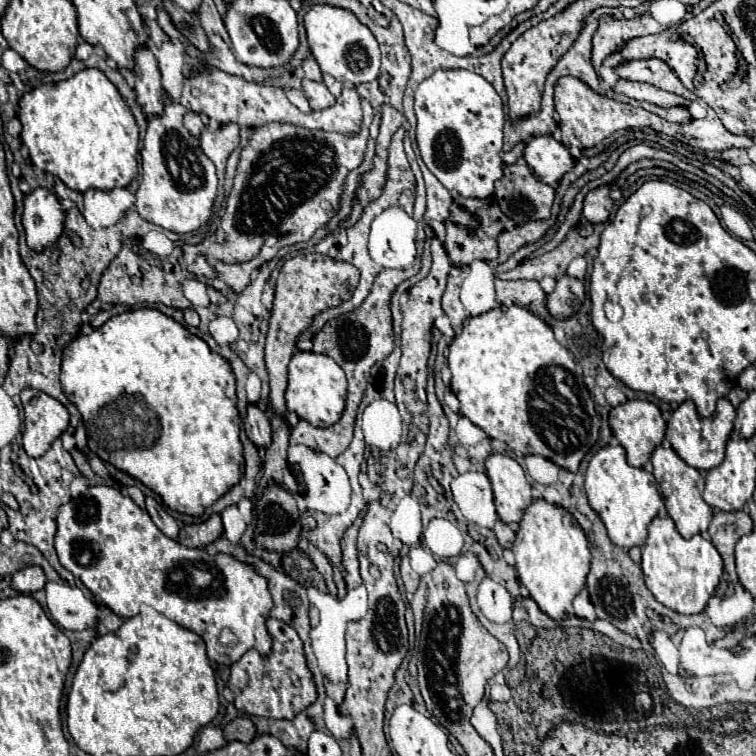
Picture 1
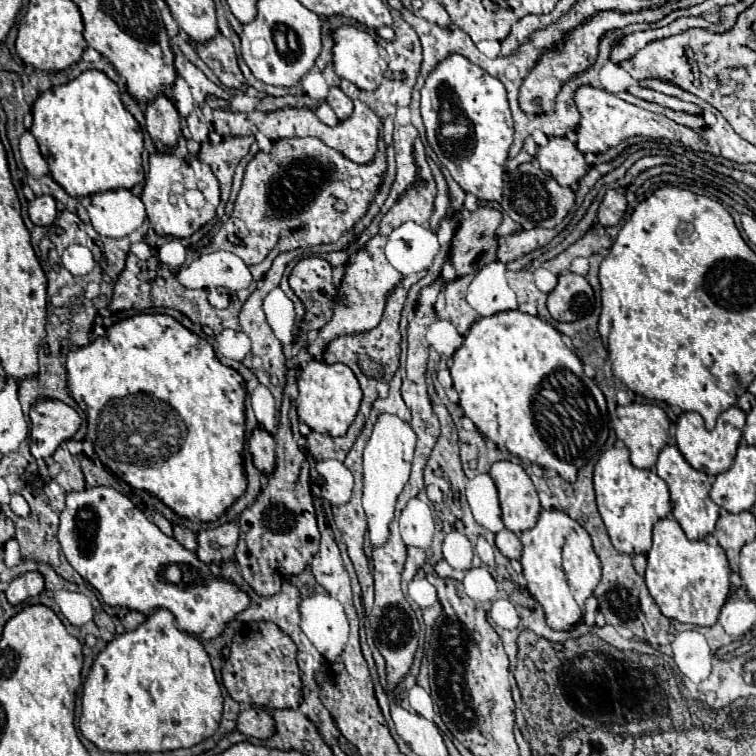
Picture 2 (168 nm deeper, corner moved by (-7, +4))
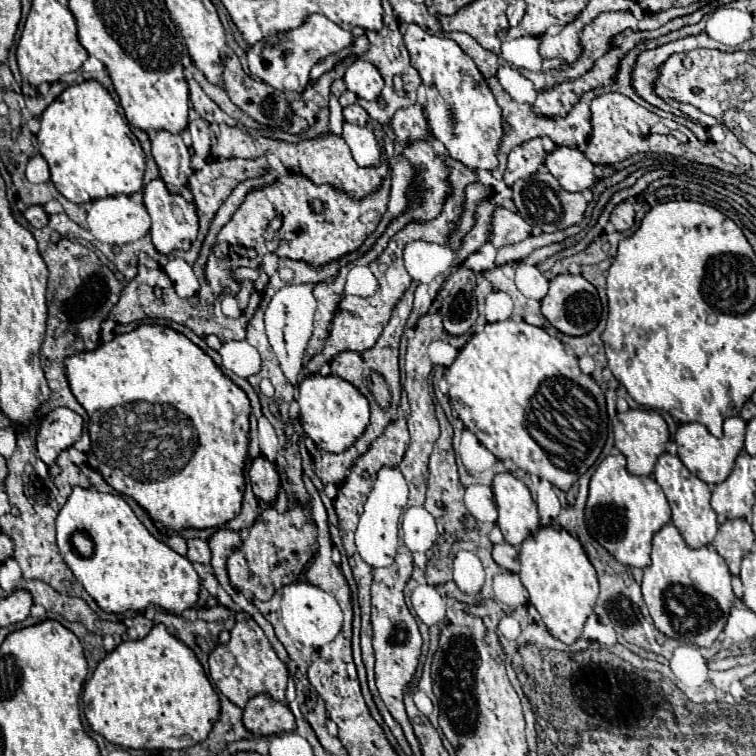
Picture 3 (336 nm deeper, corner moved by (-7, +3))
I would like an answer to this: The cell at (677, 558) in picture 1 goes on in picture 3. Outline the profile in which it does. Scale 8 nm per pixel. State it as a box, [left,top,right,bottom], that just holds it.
[642,524,734,648]

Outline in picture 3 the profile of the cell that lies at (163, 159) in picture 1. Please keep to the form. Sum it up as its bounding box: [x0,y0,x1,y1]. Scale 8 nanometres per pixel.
[144,178,198,254]

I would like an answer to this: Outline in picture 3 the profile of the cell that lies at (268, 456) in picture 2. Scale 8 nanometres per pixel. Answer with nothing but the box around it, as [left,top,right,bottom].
[248,456,280,504]

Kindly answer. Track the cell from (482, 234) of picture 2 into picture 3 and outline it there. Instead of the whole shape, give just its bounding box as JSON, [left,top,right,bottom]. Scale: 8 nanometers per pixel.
[440,266,478,336]

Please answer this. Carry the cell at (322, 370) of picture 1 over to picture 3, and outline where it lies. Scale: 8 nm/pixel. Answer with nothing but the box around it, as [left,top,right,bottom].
[298,374,370,452]

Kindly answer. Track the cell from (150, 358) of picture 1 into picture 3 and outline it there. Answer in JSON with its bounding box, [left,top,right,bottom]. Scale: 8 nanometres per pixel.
[64,324,250,532]

